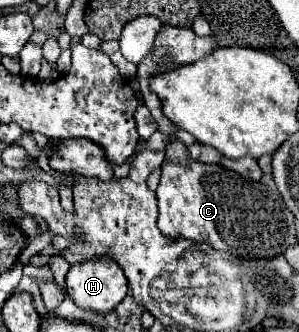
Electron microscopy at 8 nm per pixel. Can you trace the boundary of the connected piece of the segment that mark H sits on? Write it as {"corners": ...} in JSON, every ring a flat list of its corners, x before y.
{"corners":[[110,258,88,260,88,262,82,262,80,266,72,266,68,270,66,290,78,308,90,310,96,314,108,314,124,300,124,296,128,292,128,282,124,278,124,272,120,270,120,266,114,260,110,260]]}

